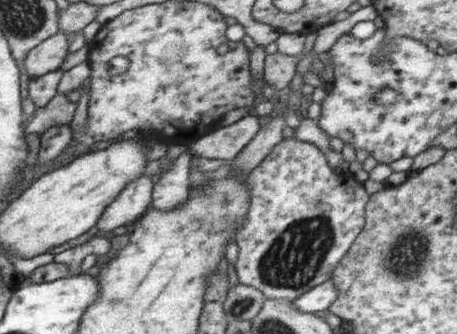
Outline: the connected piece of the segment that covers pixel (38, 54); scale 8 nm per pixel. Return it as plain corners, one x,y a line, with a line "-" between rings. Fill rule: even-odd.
62,31
49,37
25,56
22,62
24,72
30,79
59,70
69,54
69,46
67,34

